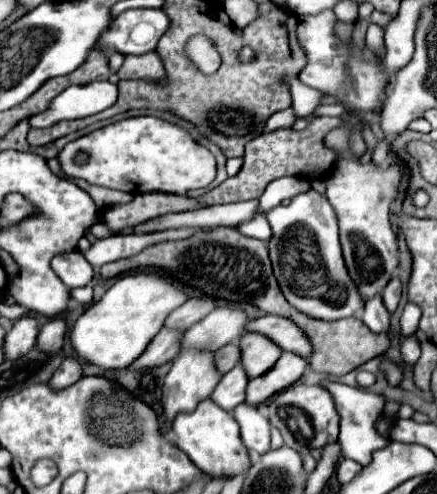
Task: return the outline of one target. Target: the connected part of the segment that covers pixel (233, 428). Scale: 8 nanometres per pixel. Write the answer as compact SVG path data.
M211 398L201 400L201 404L189 414L185 412L177 414L171 424L171 430L177 436L177 446L191 458L191 462L201 472L211 476L229 476L229 478L247 474L251 462L239 436L239 424L229 412L219 408Z

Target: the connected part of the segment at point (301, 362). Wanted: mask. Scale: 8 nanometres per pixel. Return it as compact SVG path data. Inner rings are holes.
M283 352L281 358L277 360L277 364L269 372L265 372L263 376L253 378L249 382L245 402L255 406L255 404L261 404L263 400L267 400L277 390L289 388L291 384L295 384L303 376L307 366L309 366L307 358L293 354L293 352Z

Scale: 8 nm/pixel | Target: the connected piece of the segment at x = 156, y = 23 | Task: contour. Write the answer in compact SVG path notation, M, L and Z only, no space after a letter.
M137 8L119 14L101 34L99 44L105 50L117 50L125 56L155 50L159 38L169 28L169 16L163 10Z

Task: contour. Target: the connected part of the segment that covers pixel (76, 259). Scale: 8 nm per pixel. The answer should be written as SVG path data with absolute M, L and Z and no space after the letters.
M69 252L69 254L59 254L51 262L55 274L63 280L67 288L79 288L87 286L93 278L93 266L85 260L81 252Z

